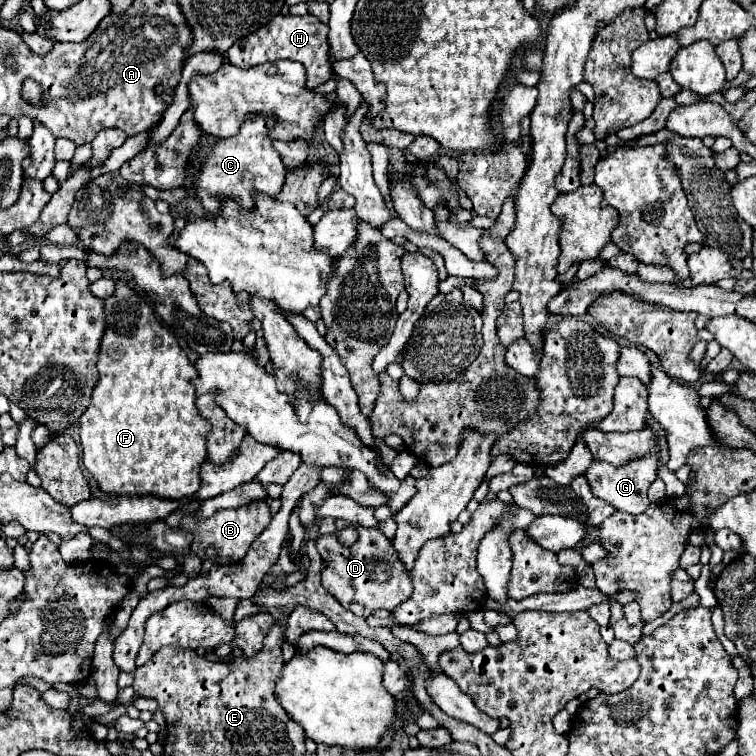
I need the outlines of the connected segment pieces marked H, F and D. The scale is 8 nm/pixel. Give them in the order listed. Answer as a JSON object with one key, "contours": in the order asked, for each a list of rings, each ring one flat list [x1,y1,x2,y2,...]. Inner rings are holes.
{"contours":[[[275,16,267,26,255,30,247,38,235,42,231,50,227,50,227,60,239,68,251,68,263,62,275,62,281,58,297,60,307,70,307,88,313,90,319,84,325,84,331,78,331,66,327,62,329,42,327,42,327,26,321,24,315,16]],[[119,278,115,282,115,294,105,298,105,322,107,322,107,330,103,332,101,338,101,346,99,346,99,360,97,360,97,370,99,370,99,382,95,384,95,390,91,392,91,402,89,408,83,412,83,416,79,418,79,430,81,430,81,446,83,446,83,464,87,468,87,472,97,480,99,488,107,494,159,494,163,498,171,498,171,500,179,500,179,498,187,498,191,494,195,494,195,490,199,490,199,470,201,464,207,458,207,448,205,448,205,436,209,430,209,422,205,418,201,418,199,410,197,410,197,396,195,396,195,386,193,386,193,378,197,378,197,370,195,366,189,362,187,354,181,350,177,338,165,328,165,324,155,316,153,308,149,306,149,302,145,300,143,292,135,290,133,286,129,286,127,280]],[[355,526,359,540,353,546,343,546,337,534,325,534,317,540,317,550,327,562,327,568,321,574,325,590,341,602,343,608,351,610,355,616,367,618,377,609,393,612,395,606,405,602,411,596,411,576,393,550,391,540,379,528],[391,606,391,608,389,608]]]}

